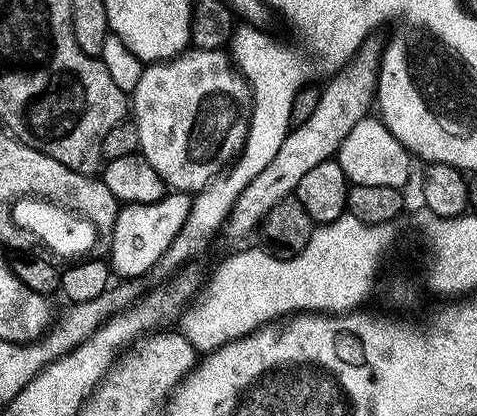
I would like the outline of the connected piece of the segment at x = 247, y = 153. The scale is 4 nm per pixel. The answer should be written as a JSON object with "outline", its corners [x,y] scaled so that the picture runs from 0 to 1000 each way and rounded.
{"outline":[[[512,55],[491,67],[484,137],[505,183],[520,195],[526,216],[526,269],[514,349],[486,394],[457,416],[394,486],[396,512],[375,546],[358,594],[350,594],[338,618],[335,654],[361,659],[394,639],[403,618],[417,615],[444,584],[447,567],[465,558],[482,507],[493,498],[501,469],[509,469],[518,440],[526,440],[526,430],[545,421],[560,392],[568,392],[568,382],[585,373],[585,353],[593,353],[593,334],[606,322],[610,293],[616,288],[610,276],[614,240],[623,221],[650,192],[648,156],[618,120],[587,108],[577,91],[562,89],[560,82],[556,70],[535,70]]]}

